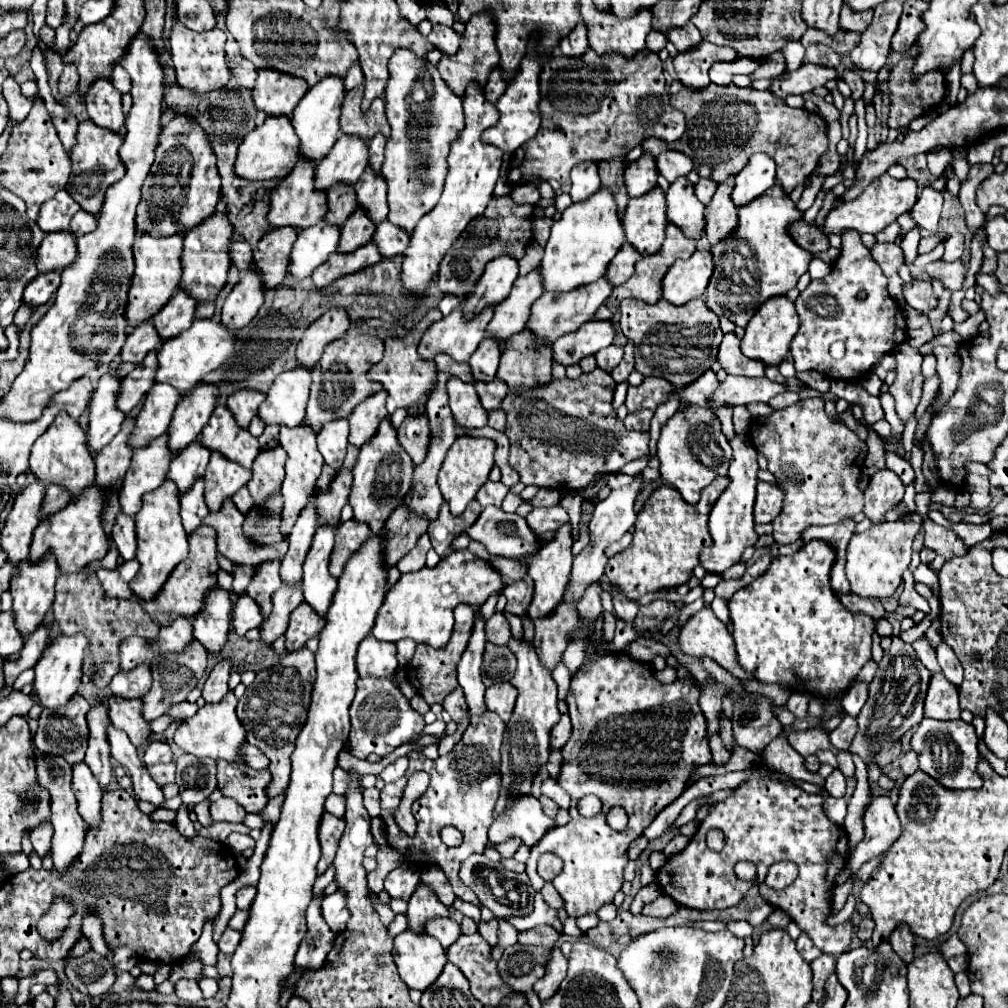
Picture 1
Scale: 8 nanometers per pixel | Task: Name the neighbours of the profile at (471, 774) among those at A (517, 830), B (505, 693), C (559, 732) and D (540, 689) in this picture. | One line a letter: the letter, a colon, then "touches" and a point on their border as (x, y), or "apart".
A: touches (489, 829)
B: touches (497, 714)
C: apart
D: touches (499, 769)

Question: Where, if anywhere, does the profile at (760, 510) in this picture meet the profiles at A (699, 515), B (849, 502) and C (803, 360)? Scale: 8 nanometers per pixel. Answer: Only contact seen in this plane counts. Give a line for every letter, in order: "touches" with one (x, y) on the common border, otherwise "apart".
A: apart
B: touches (782, 501)
C: apart

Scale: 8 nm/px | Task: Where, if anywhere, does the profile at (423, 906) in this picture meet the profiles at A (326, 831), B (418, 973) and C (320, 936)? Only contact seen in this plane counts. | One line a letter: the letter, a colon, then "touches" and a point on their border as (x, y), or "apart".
A: apart
B: touches (415, 931)
C: apart

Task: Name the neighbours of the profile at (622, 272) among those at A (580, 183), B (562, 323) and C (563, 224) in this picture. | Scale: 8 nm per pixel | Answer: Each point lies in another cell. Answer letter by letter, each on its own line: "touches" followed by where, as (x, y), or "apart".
A: apart
B: touches (609, 280)
C: touches (613, 257)

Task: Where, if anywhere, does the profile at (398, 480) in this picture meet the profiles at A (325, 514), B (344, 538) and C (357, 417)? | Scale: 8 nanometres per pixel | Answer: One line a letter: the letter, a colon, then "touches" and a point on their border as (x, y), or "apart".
A: touches (351, 486)
B: touches (364, 522)
C: touches (375, 431)

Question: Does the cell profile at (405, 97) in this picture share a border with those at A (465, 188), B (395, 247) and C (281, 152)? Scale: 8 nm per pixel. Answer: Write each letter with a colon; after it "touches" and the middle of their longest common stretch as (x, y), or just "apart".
A: touches (430, 210)
B: touches (398, 225)
C: apart

